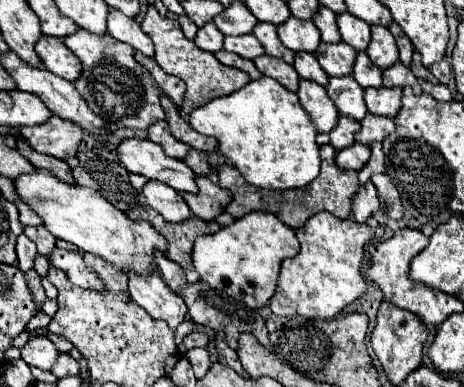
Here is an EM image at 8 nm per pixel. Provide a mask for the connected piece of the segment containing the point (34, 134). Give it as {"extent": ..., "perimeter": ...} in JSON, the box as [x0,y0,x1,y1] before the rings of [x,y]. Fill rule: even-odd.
{"extent":[21,116,83,160],"perimeter":[[[53,116],[39,126],[21,126],[23,140],[37,152],[49,154],[61,160],[77,156],[77,148],[83,138],[83,130],[59,116]]]}

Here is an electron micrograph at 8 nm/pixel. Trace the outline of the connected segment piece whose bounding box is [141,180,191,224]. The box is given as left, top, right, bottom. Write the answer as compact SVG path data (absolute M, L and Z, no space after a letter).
M149 180L143 190L141 190L143 200L157 210L167 222L183 222L187 218L191 218L191 210L185 204L183 196L179 192L175 192L171 186L157 182L157 180Z

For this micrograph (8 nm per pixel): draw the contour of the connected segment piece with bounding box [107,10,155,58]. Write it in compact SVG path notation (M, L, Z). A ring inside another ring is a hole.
M111 10L109 18L107 18L107 26L109 26L107 32L113 38L117 38L119 42L125 42L125 44L133 46L135 50L139 50L141 54L153 58L153 54L155 54L153 42L151 42L151 38L141 30L141 26L133 18L121 14L119 10Z

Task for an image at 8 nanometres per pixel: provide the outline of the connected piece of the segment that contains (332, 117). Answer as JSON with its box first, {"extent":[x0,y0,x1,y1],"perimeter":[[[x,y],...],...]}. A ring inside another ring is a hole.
{"extent":[297,80,339,132],"perimeter":[[[301,80],[297,96],[301,100],[301,106],[313,118],[317,132],[331,132],[335,128],[339,112],[335,110],[335,104],[331,102],[323,86],[311,80]]]}

